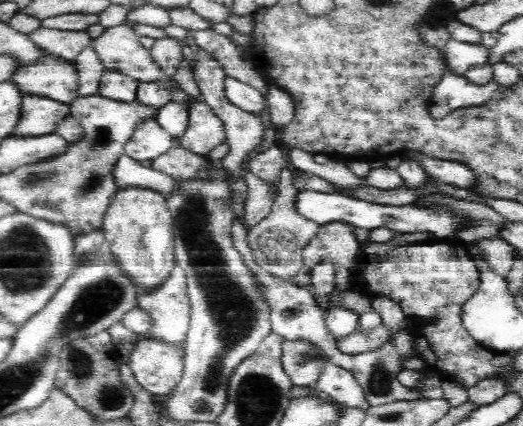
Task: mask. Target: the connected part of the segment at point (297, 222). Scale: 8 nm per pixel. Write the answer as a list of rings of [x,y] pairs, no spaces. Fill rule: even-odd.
[[[289,167],[279,174],[279,190],[273,202],[269,216],[262,219],[255,227],[248,229],[249,249],[253,251],[253,259],[271,276],[281,280],[293,278],[303,266],[303,248],[319,233],[320,225],[315,221],[303,218],[297,211],[299,191],[293,187],[293,173]]]

